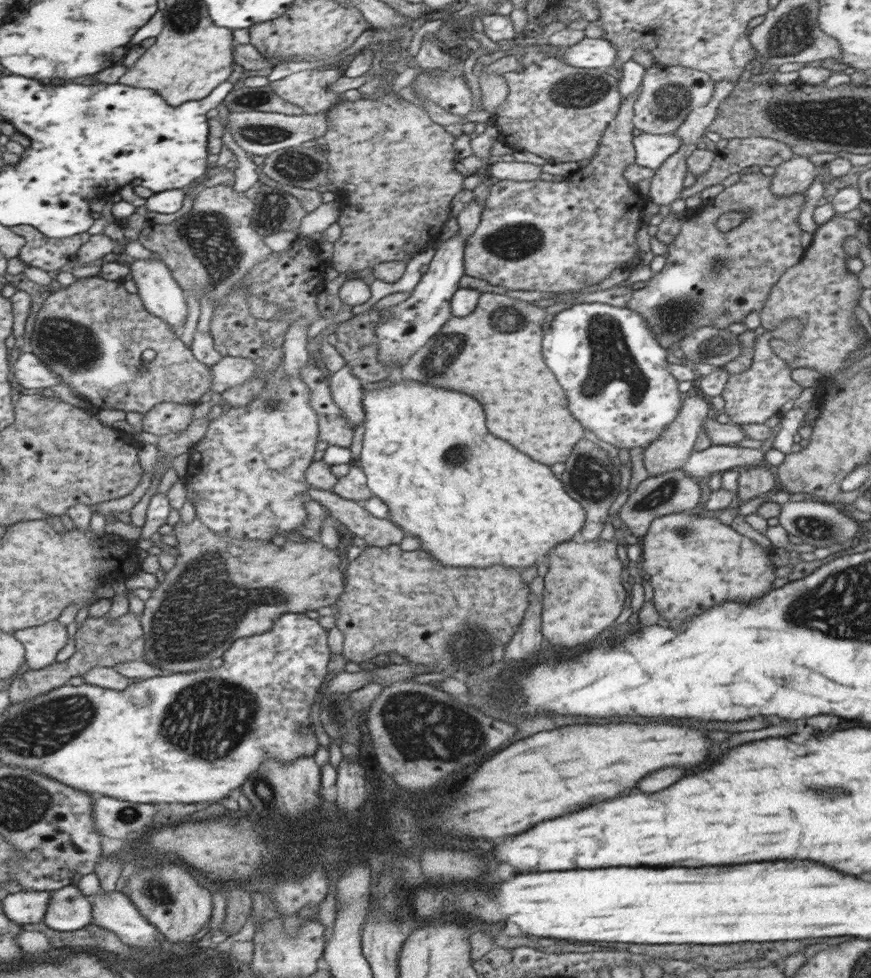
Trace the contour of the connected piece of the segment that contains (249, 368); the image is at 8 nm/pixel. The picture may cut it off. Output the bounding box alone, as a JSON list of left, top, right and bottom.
[210,356,257,393]

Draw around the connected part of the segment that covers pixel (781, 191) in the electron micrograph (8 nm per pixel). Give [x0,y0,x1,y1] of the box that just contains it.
[770,156,818,197]

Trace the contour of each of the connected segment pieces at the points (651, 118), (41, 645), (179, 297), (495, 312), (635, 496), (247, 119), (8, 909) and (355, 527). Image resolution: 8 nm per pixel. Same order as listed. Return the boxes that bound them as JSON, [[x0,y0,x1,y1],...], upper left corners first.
[[633,65,715,133],[13,620,70,670],[129,259,188,336],[399,292,584,467],[618,468,700,538],[225,109,327,156],[3,891,49,924],[308,487,408,547]]

